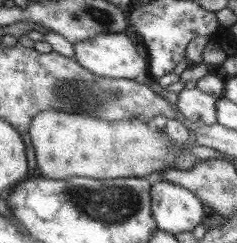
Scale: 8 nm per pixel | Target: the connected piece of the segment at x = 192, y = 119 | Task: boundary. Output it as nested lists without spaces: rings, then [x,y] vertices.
[[[182,88],[177,93],[175,105],[179,114],[186,122],[198,125],[213,125],[217,123],[216,102],[218,98],[198,88]]]

